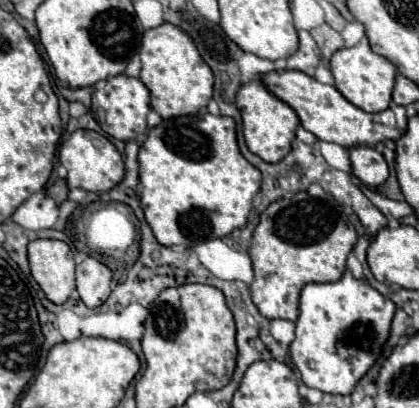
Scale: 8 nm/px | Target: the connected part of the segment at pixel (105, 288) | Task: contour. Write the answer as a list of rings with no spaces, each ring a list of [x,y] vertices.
[[[85,258],[77,266],[77,292],[87,308],[101,306],[111,294],[111,270],[95,258]]]

